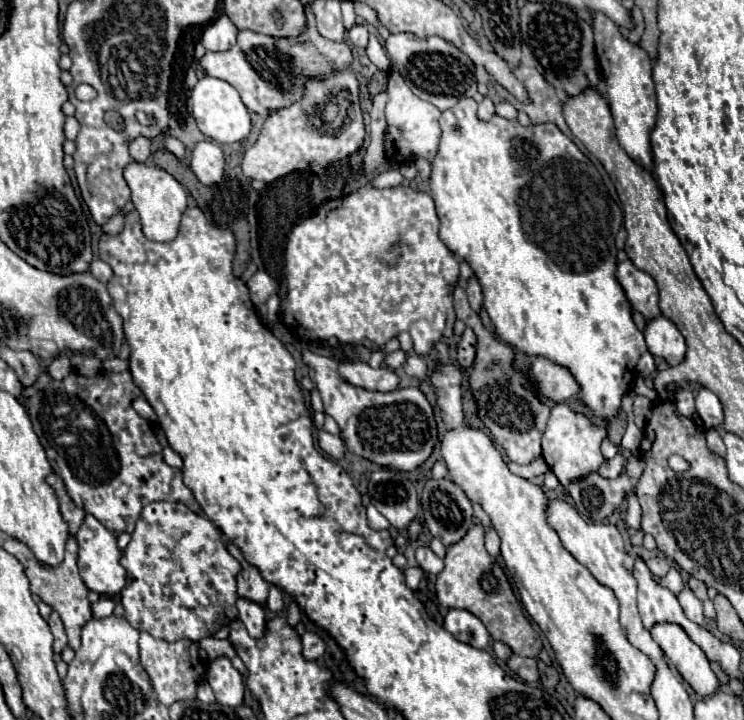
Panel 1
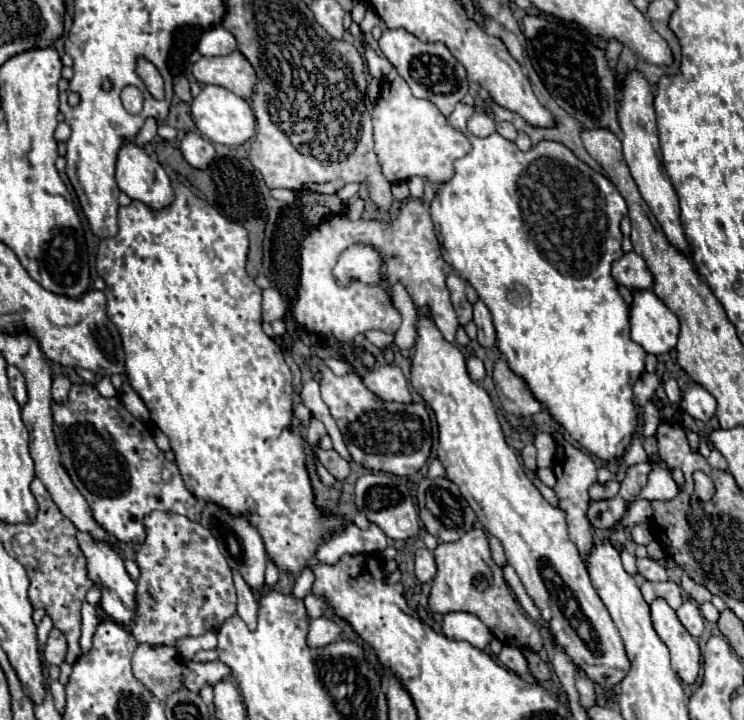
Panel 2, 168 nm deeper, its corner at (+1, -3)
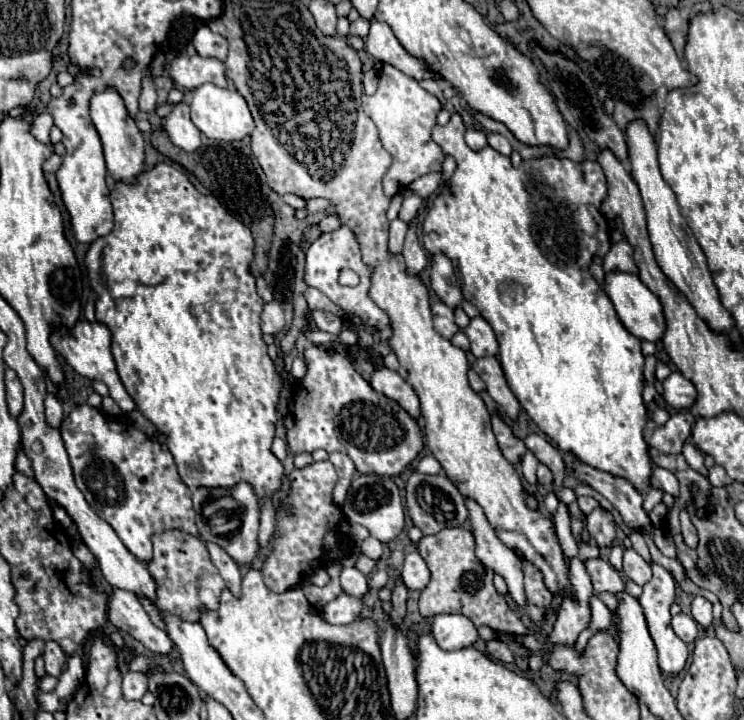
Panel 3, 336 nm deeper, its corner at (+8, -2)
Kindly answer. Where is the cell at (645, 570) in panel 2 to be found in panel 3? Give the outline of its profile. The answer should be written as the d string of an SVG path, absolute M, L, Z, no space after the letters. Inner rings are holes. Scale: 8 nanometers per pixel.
M627 548L623 554L623 572L639 586L651 580L651 566L647 566L647 562L633 548Z

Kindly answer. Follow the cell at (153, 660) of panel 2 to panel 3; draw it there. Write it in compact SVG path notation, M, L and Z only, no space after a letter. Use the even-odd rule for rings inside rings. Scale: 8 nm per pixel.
M127 672L123 676L123 696L127 700L141 700L147 692L147 676L143 672Z

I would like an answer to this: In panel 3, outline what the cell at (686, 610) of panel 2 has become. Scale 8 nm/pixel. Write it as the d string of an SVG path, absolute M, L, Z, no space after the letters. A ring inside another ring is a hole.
M687 614L673 616L671 626L673 626L675 634L677 634L685 644L695 642L695 638L697 638L697 622L695 622L691 616L687 616Z

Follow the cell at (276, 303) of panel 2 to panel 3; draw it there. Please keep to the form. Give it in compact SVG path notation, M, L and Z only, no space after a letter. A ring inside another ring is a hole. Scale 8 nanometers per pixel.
M275 300L265 304L263 314L261 314L261 330L263 330L263 334L275 336L275 334L279 334L283 330L283 326L285 326L285 316L283 316L281 306Z

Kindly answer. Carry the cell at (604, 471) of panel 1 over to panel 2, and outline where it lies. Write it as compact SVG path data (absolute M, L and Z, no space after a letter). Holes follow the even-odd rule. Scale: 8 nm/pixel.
M610 479L610 481L604 483L604 485L594 483L594 485L590 487L590 499L592 499L592 501L610 499L610 497L614 497L614 495L618 493L618 489L620 489L620 483L618 483L616 479Z

